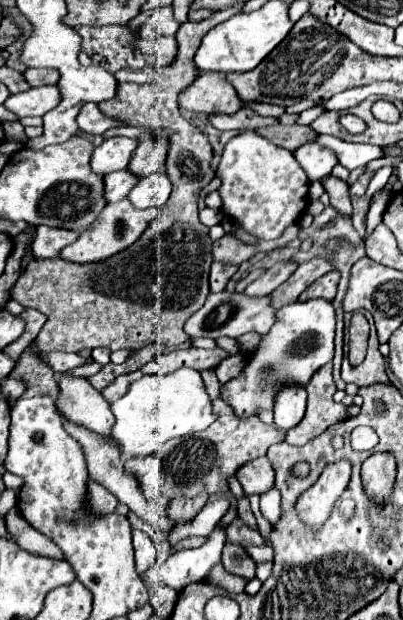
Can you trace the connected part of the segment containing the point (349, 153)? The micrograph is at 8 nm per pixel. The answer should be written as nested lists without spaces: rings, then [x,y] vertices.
[[[318,136],[320,144],[328,146],[330,150],[334,150],[338,154],[338,160],[344,168],[354,170],[358,166],[364,166],[376,158],[382,158],[382,150],[380,146],[370,146],[370,144],[352,144],[352,142],[344,142],[340,138],[334,136]]]

